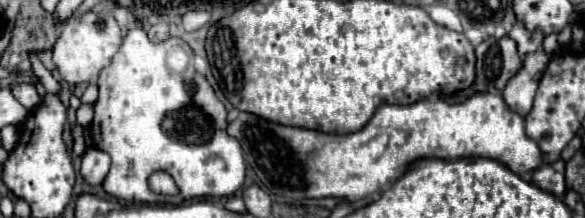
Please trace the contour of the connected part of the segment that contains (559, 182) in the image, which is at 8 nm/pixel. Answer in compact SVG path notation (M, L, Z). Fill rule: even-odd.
M558 159L554 163L544 163L532 171L532 183L546 193L562 197L566 191L564 183L564 161Z

